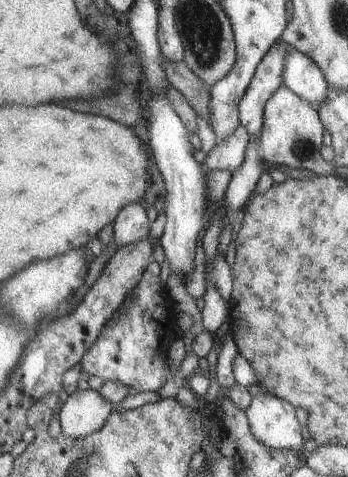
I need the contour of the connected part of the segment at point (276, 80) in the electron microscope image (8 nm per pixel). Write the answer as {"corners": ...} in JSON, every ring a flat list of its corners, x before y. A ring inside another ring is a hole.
{"corners":[[277,41,268,50,240,102,240,125,251,138,261,138,265,105,284,84,284,68,289,56,289,47,285,42]]}

